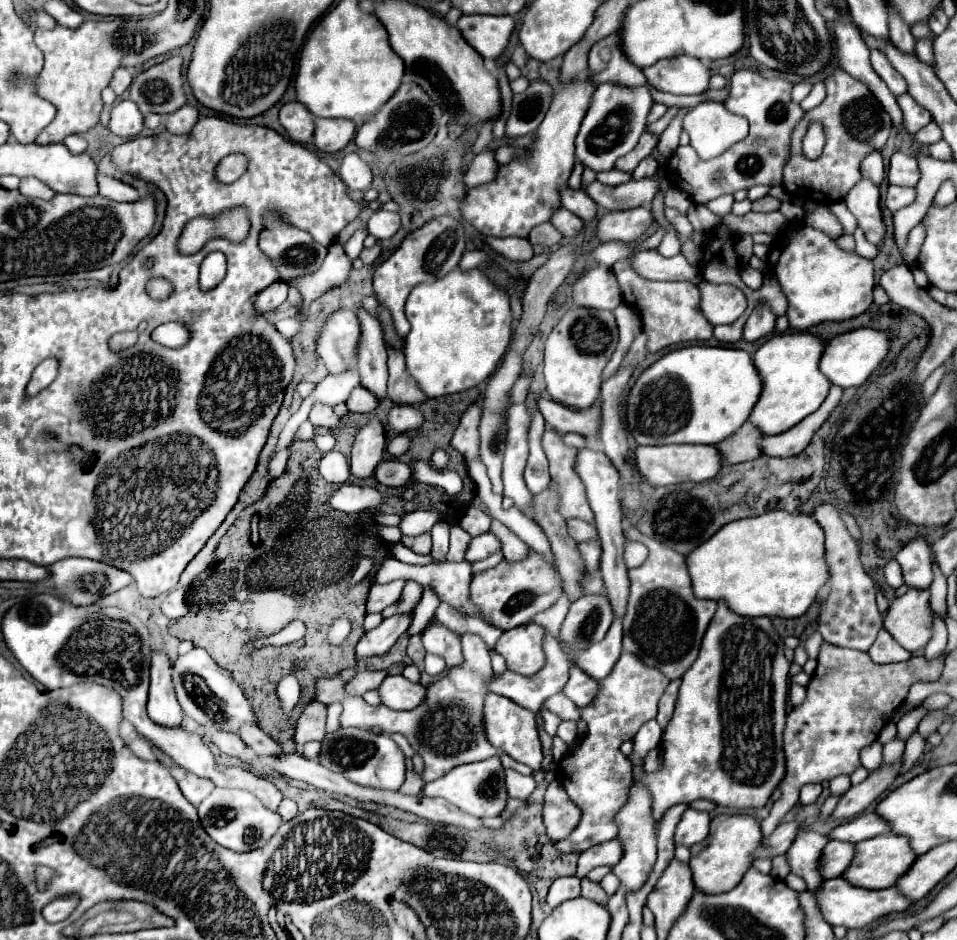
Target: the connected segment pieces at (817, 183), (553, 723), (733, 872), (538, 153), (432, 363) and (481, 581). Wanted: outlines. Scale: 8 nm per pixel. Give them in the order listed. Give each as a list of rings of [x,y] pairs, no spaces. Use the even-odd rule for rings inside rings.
[[[838,69],[832,77],[826,79],[826,99],[808,111],[804,119],[796,125],[790,148],[790,161],[784,167],[784,187],[790,195],[818,201],[818,203],[834,203],[842,201],[848,191],[860,181],[860,161],[870,153],[884,147],[890,135],[890,117],[870,93],[870,89],[858,79],[850,77],[846,71]],[[809,123],[824,123],[826,145],[824,153],[816,161],[808,161],[802,157],[801,142]]]
[[[540,709],[540,715],[544,715],[544,729],[550,737],[556,737],[556,729],[560,723],[560,717],[556,717],[554,713],[550,713],[548,709]]]
[[[716,815],[710,823],[710,833],[704,841],[690,847],[690,869],[696,891],[702,893],[724,893],[734,889],[752,865],[752,853],[760,847],[762,831],[760,821],[754,815]]]
[[[580,77],[572,85],[556,91],[556,97],[536,131],[536,139],[524,159],[514,159],[508,165],[502,165],[498,177],[490,183],[472,187],[466,191],[462,203],[462,215],[470,221],[482,235],[490,237],[528,237],[530,229],[538,223],[544,223],[560,207],[558,187],[566,185],[572,165],[574,165],[574,139],[588,111],[592,99],[592,81]]]
[[[456,267],[440,281],[416,285],[406,301],[406,317],[412,325],[404,341],[406,369],[432,399],[486,381],[496,371],[512,337],[508,293],[500,285],[492,285],[480,269]]]
[[[528,549],[522,561],[506,561],[502,559],[496,567],[474,573],[470,583],[470,599],[478,605],[484,615],[502,631],[514,629],[518,625],[530,623],[536,613],[552,607],[562,595],[562,577],[558,571],[544,559],[544,555]]]

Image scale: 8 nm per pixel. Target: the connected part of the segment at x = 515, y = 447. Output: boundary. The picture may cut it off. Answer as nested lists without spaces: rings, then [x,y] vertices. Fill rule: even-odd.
[[[526,403],[511,405],[504,411],[506,421],[506,446],[502,467],[504,495],[514,499],[514,505],[532,519],[532,493],[528,493],[526,483],[522,479],[522,471],[528,459],[528,427],[530,427],[530,411]]]

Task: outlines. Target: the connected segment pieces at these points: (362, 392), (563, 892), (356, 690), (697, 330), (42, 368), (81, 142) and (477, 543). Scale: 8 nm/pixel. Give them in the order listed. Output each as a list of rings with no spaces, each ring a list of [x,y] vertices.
[[[356,387],[352,391],[352,395],[348,397],[348,401],[346,401],[348,409],[354,411],[354,413],[370,413],[370,411],[376,409],[378,403],[380,401],[368,389],[364,389],[364,387]]]
[[[558,877],[548,891],[548,899],[546,905],[550,909],[558,907],[560,903],[568,901],[568,899],[576,899],[580,895],[580,879],[578,877]]]
[[[388,669],[357,672],[356,676],[347,682],[346,691],[350,695],[363,696],[366,691],[378,688],[387,675]]]
[[[624,259],[612,267],[622,295],[624,303],[640,311],[644,331],[648,335],[648,351],[656,353],[664,347],[682,343],[682,341],[706,341],[712,337],[712,325],[706,317],[700,313],[700,291],[694,283],[690,281],[680,281],[680,283],[666,283],[666,281],[648,281],[644,277],[638,277],[630,269],[630,261]]]
[[[46,359],[42,361],[34,373],[32,373],[32,379],[26,387],[26,393],[32,397],[36,393],[40,393],[44,387],[48,387],[54,379],[56,379],[56,373],[58,373],[58,361],[56,359]]]
[[[68,135],[68,137],[64,139],[64,145],[66,145],[72,153],[84,153],[86,147],[88,147],[86,139],[82,139],[80,135]]]
[[[492,533],[478,535],[470,541],[470,547],[466,551],[466,561],[474,563],[474,561],[480,561],[480,559],[486,559],[486,557],[490,557],[492,553],[496,553],[500,549],[502,549],[502,543],[496,535],[492,535]]]

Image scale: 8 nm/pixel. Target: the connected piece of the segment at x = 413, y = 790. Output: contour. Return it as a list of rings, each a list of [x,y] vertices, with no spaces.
[[[410,769],[410,771],[406,773],[406,781],[404,781],[404,785],[400,787],[400,791],[406,793],[406,795],[418,795],[418,793],[422,793],[422,789],[424,789],[424,781]]]

